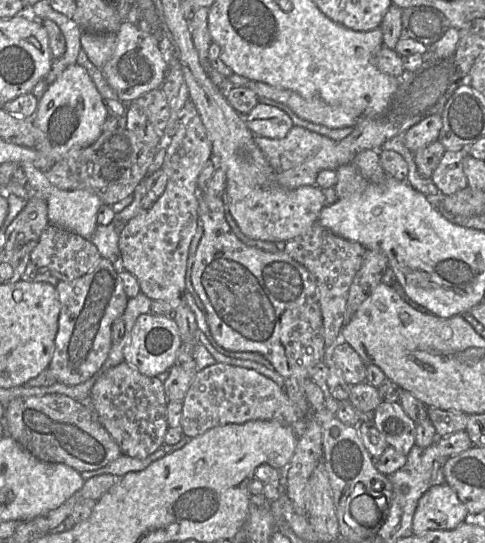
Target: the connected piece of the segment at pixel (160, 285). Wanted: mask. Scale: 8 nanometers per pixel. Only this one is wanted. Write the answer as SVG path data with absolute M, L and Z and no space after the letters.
M189 99L172 137L165 139L161 169L167 175L163 194L146 210L132 218L119 237L124 269L138 280L141 291L151 300L168 304L175 310L184 297L185 273L191 241L198 227L198 178L212 159L211 143L201 117Z

